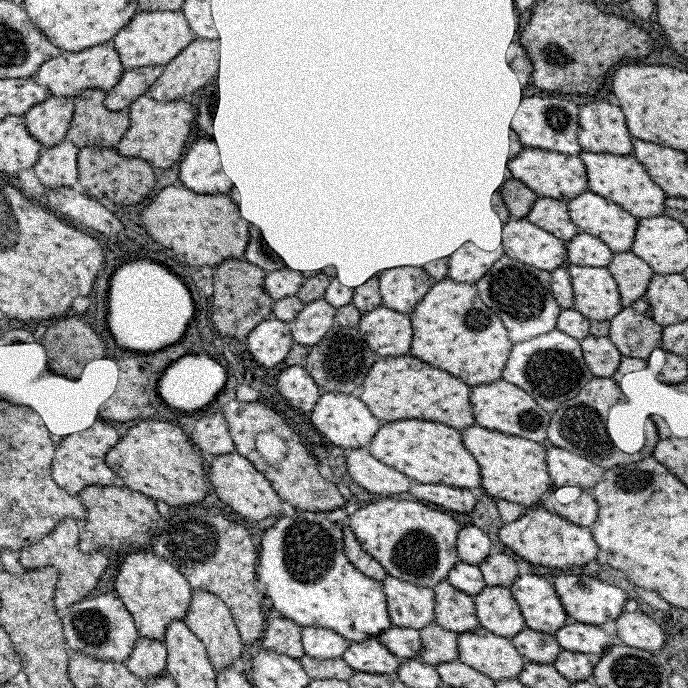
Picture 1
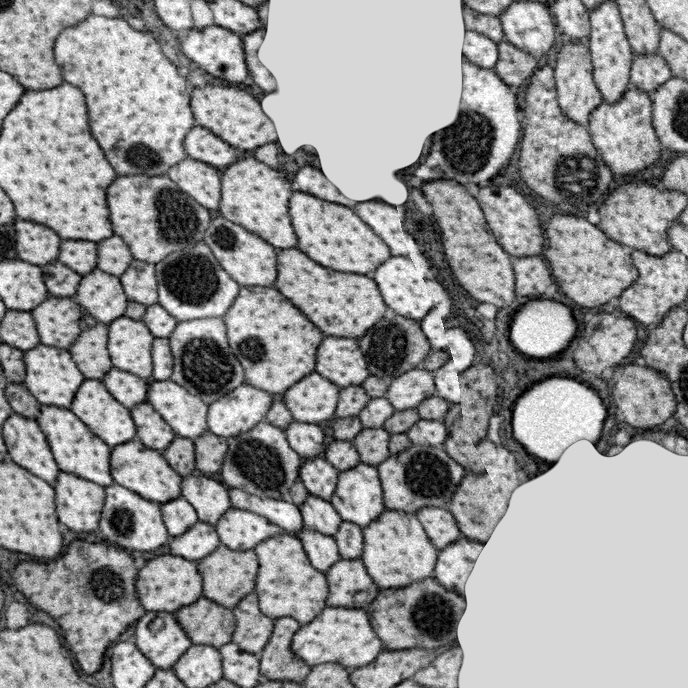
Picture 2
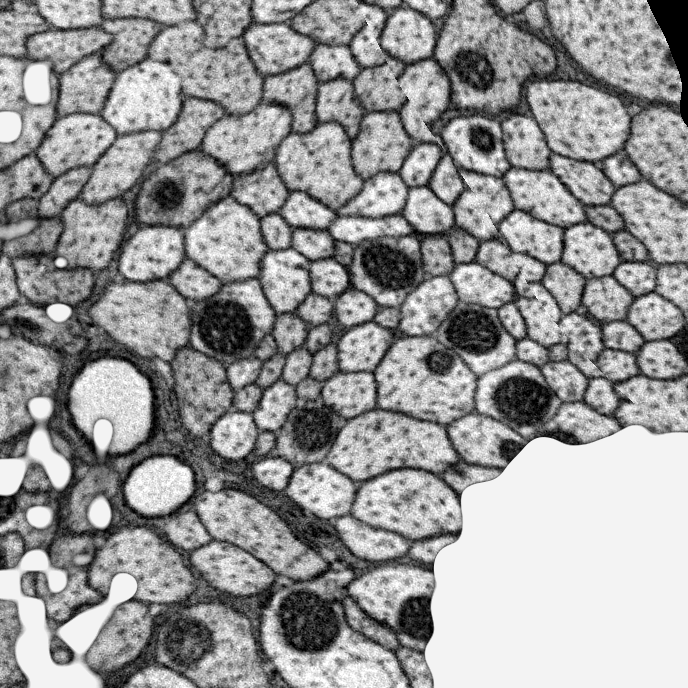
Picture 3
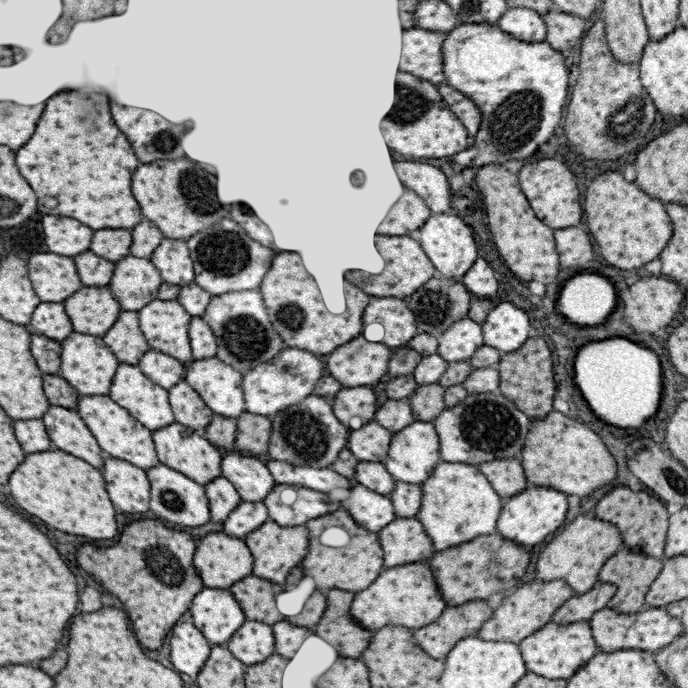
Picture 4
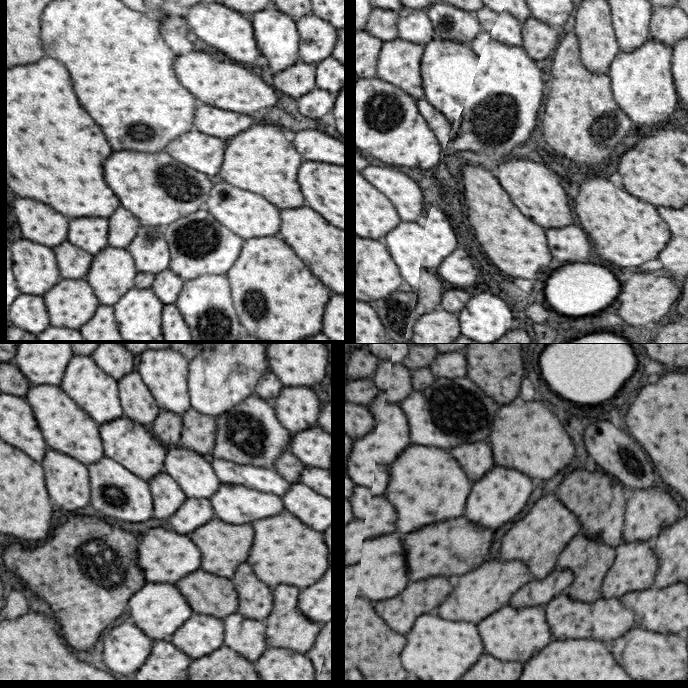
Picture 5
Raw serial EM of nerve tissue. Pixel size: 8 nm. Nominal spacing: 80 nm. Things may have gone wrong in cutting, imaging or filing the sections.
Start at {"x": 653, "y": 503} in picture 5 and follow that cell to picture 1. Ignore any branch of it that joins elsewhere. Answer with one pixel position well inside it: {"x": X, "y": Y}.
{"x": 57, "y": 166}

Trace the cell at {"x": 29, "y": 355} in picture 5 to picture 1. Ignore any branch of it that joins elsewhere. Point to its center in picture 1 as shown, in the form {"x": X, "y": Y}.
{"x": 663, "y": 240}

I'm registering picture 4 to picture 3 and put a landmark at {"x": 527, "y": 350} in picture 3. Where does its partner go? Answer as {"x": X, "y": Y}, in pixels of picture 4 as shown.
{"x": 199, "y": 304}

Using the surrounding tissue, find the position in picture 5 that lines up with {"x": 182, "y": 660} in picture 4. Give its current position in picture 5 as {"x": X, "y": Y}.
{"x": 117, "y": 660}

